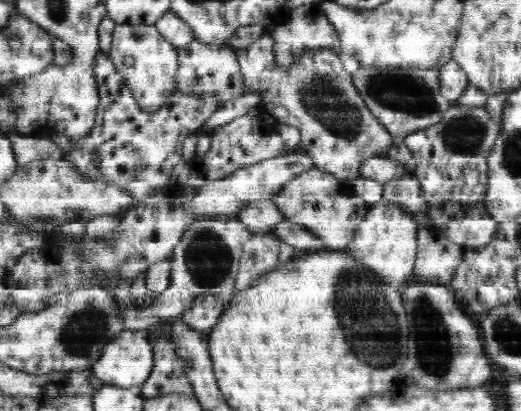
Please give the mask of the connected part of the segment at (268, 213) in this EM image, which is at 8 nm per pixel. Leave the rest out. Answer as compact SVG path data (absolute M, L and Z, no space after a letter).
M272 200L245 202L245 207L239 211L240 223L243 223L253 234L261 234L269 231L273 225L286 219L281 217L279 208Z

